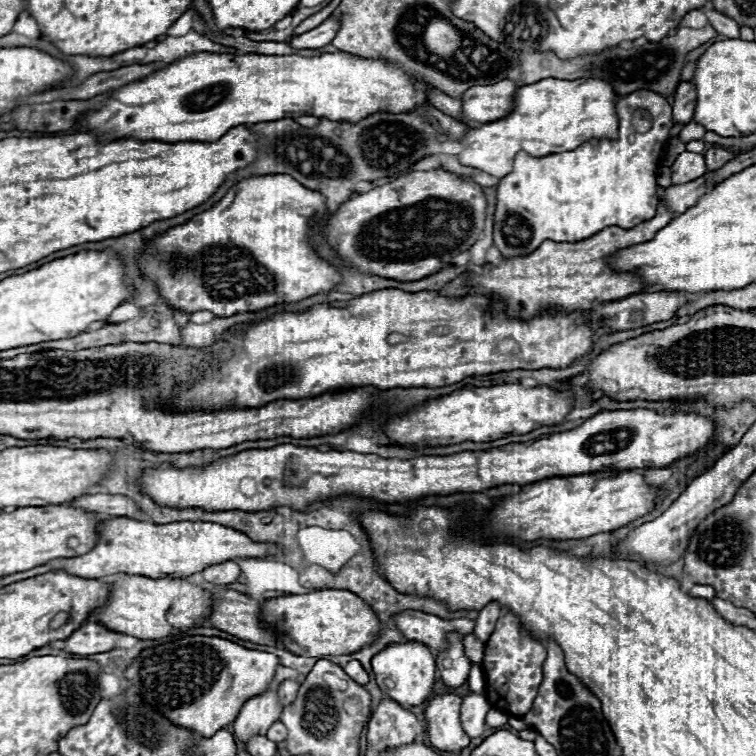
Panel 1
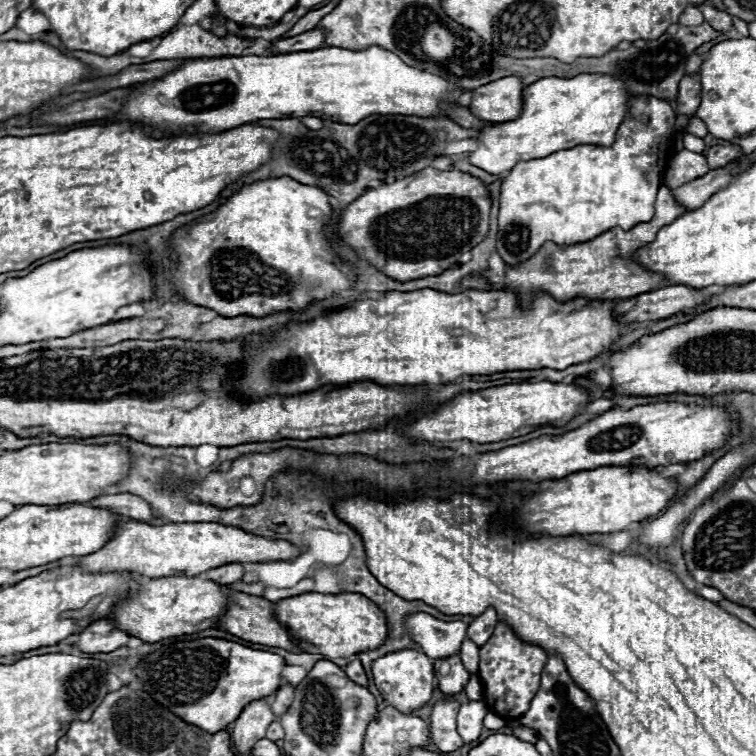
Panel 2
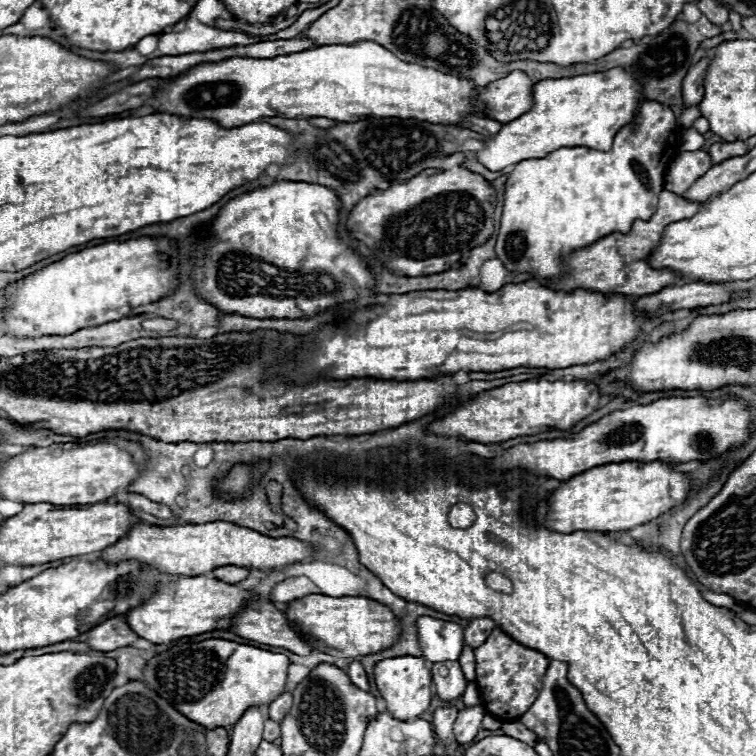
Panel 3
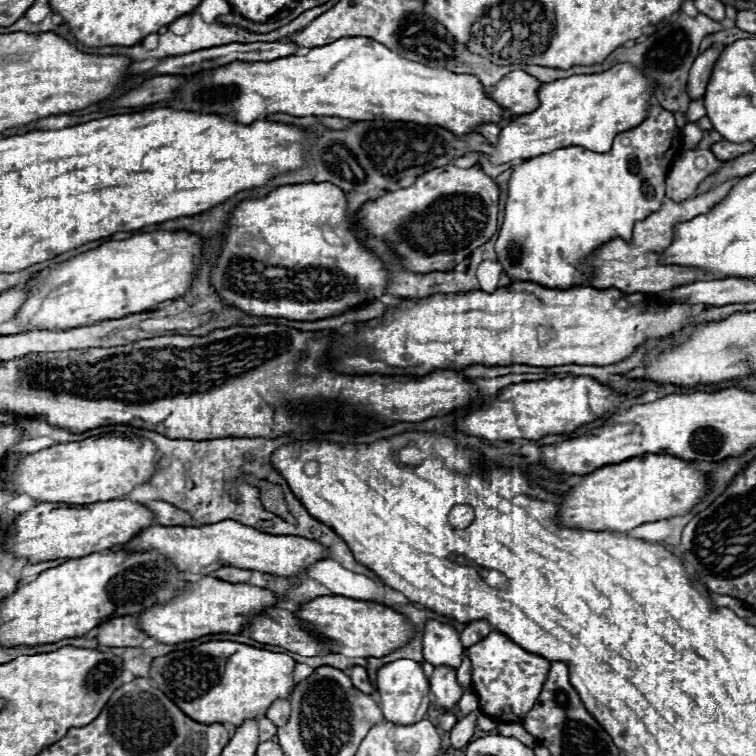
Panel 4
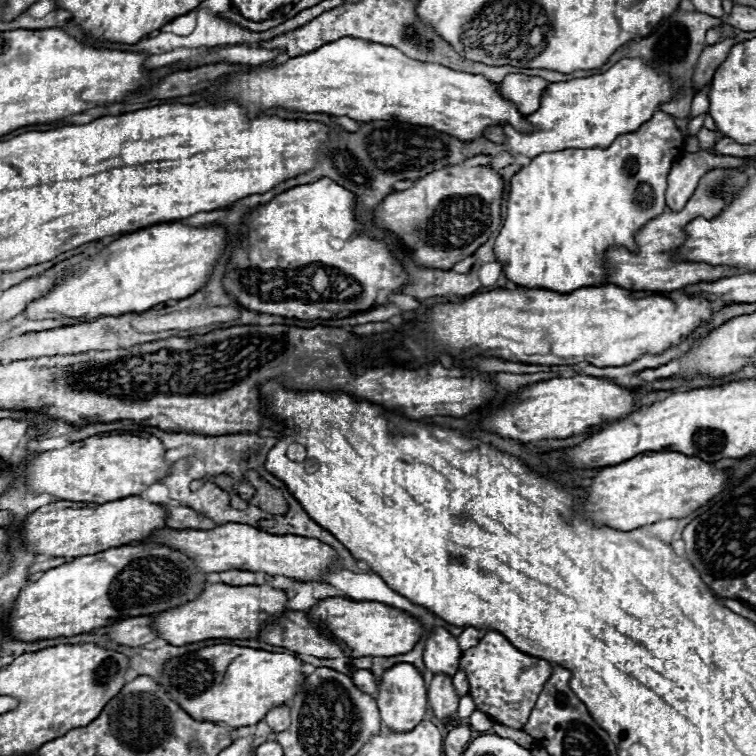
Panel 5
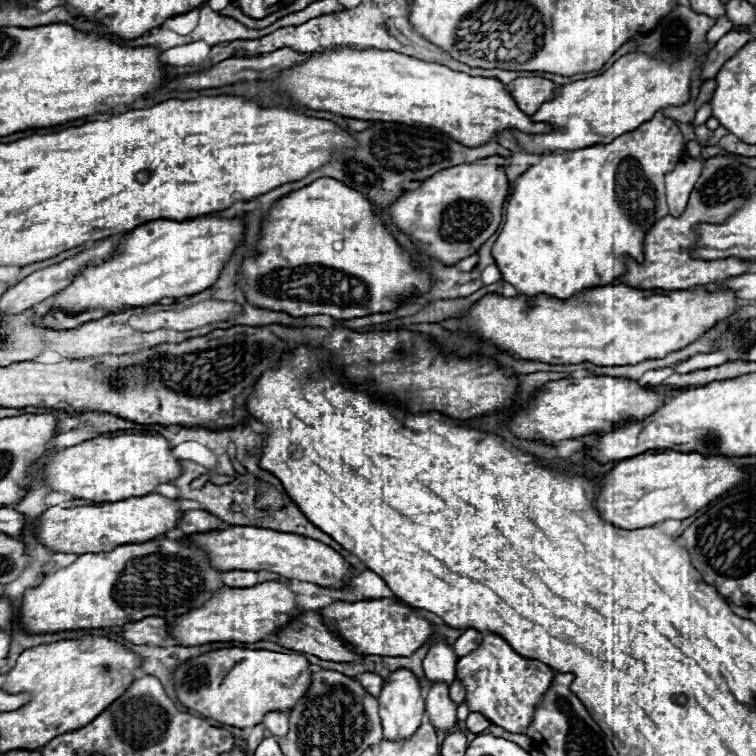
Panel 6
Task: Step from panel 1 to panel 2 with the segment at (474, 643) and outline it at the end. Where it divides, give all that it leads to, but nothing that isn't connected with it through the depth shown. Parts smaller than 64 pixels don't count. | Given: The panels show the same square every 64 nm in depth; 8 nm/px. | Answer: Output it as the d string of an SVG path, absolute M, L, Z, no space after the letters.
M466 638L466 640L462 642L460 656L462 656L462 662L464 662L464 666L468 668L468 672L474 674L474 672L478 670L478 662L480 662L480 646L474 644L470 638Z

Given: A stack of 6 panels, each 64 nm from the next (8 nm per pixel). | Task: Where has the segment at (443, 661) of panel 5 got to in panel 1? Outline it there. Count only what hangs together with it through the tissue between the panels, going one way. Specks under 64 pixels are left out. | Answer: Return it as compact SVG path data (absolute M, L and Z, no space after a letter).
M406 610L394 616L396 628L414 642L426 644L432 652L438 652L446 648L446 632L458 630L462 636L470 634L474 630L474 620L458 618L458 620L442 620L432 614L424 614L418 610Z

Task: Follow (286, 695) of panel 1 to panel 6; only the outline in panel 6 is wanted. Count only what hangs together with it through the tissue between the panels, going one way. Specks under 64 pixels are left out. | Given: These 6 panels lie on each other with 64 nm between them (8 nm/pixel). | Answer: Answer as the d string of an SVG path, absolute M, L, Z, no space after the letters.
M268 712L262 720L272 736L286 736L288 732L288 712Z

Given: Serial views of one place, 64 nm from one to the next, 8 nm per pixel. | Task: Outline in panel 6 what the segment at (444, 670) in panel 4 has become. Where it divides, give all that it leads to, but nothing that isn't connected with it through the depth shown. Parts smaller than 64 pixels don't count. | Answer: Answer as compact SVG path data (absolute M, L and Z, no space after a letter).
M434 682L426 698L426 712L436 730L450 730L456 724L456 704L450 700L450 686Z

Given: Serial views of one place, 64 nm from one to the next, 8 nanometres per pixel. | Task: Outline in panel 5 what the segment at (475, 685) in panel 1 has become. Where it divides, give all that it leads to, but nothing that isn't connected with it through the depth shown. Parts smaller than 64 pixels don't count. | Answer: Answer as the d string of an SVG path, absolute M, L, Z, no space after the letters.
M470 694L462 696L462 698L460 698L460 706L458 706L458 718L460 718L460 720L466 720L474 710L476 710L476 704L474 704L472 696L470 696Z

